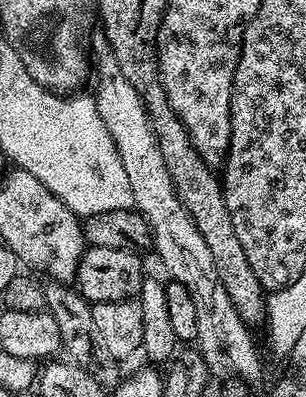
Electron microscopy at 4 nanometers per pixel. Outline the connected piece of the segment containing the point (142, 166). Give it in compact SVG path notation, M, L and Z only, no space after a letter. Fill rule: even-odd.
M96 27L92 33L90 61L94 66L94 81L96 77L94 100L98 115L102 115L102 123L106 123L106 131L110 131L110 139L114 139L114 147L122 159L122 167L126 167L126 179L130 179L130 191L134 191L134 208L150 227L152 249L160 256L169 273L167 276L182 283L182 287L190 291L190 299L194 299L198 318L195 344L202 359L206 359L209 374L219 379L253 379L260 373L260 353L252 342L252 333L248 330L251 328L240 318L234 303L230 303L230 295L226 295L226 287L222 287L222 279L218 279L210 247L206 247L206 239L202 239L198 227L194 227L194 219L178 199L170 171L166 171L166 159L162 159L152 130L152 120L138 91L134 91L126 75L118 71L118 59L114 59L103 28Z

